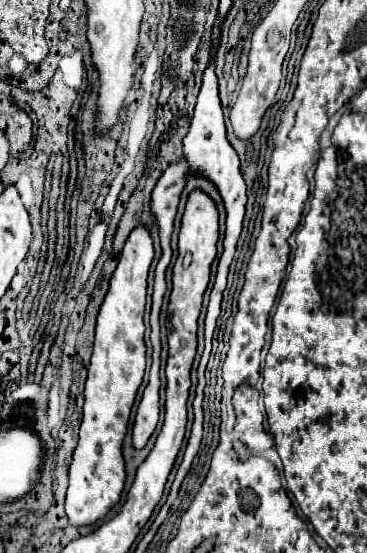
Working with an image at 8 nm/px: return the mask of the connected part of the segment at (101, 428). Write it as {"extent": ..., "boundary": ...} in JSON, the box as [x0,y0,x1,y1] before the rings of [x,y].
{"extent":[65,228,153,528],"boundary":[[[135,228],[123,248],[119,264],[111,276],[109,292],[97,316],[97,334],[89,376],[85,384],[83,422],[79,430],[79,444],[73,452],[69,468],[69,490],[65,498],[65,514],[77,528],[91,526],[101,520],[121,500],[127,472],[123,460],[123,440],[131,406],[145,374],[145,298],[147,274],[153,260],[153,240],[149,232]]]}

